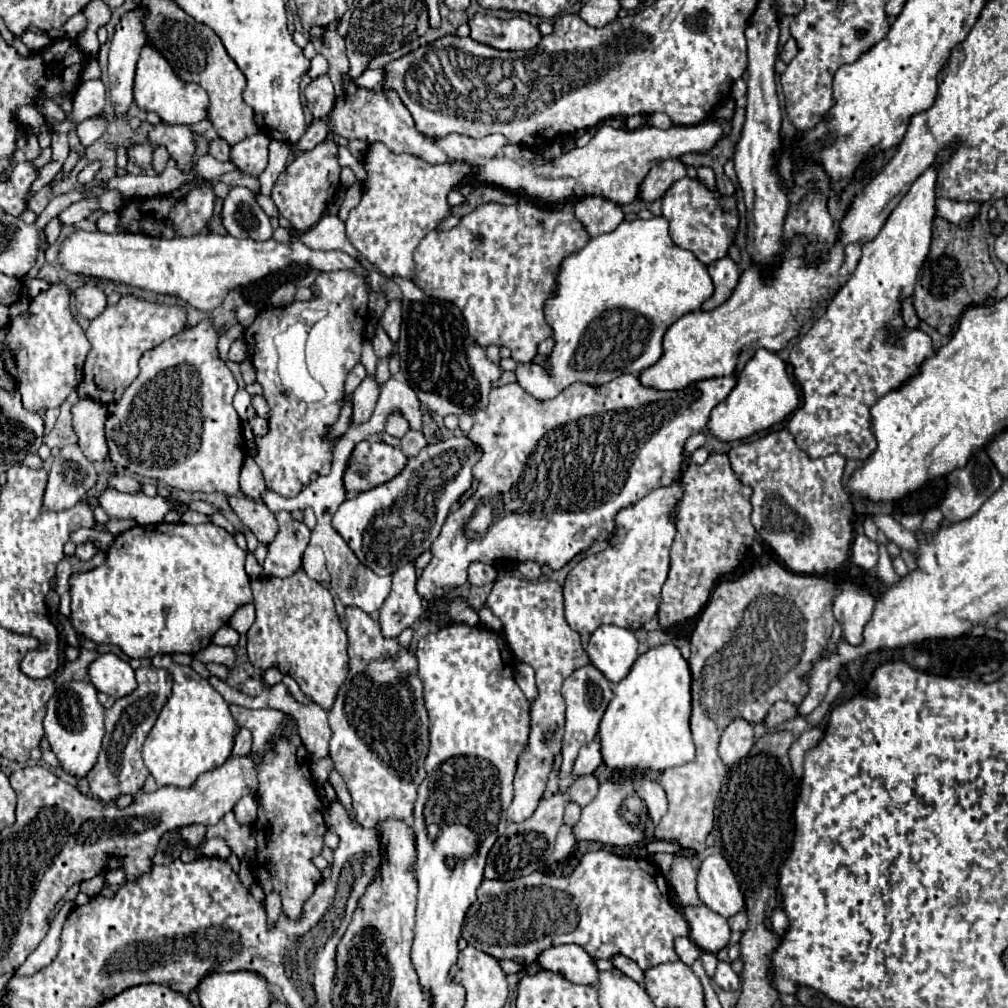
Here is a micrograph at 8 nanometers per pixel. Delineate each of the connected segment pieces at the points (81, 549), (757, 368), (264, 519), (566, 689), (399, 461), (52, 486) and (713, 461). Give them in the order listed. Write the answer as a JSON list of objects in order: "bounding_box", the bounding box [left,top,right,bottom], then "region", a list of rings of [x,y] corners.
[{"bounding_box":[76,542,100,560],"region":[[[82,542],[82,544],[76,546],[76,556],[80,560],[90,560],[96,552],[100,552],[100,548],[98,548],[96,542]]]},{"bounding_box":[708,348,800,440],"region":[[[758,348],[742,368],[732,392],[712,410],[708,430],[718,440],[742,440],[786,420],[800,404],[798,388],[788,374],[788,364],[774,352]]]},{"bounding_box":[228,494,278,544],"region":[[[242,494],[230,496],[228,500],[230,500],[234,512],[240,516],[240,520],[254,532],[254,536],[262,544],[270,544],[274,540],[274,536],[278,534],[278,522],[276,522],[274,514],[266,508],[266,504],[244,498]]]},{"bounding_box":[558,664,612,792],"region":[[[592,664],[582,666],[578,670],[574,670],[562,686],[562,696],[566,700],[566,732],[564,732],[564,740],[562,740],[562,766],[560,766],[560,782],[558,782],[558,790],[564,792],[566,788],[572,786],[574,776],[572,776],[572,762],[578,756],[580,746],[584,746],[588,740],[592,740],[592,736],[598,734],[598,724],[604,716],[604,710],[608,708],[610,700],[612,700],[612,690],[610,690],[610,682],[606,680],[606,676]]]},{"bounding_box":[344,440,408,494],"region":[[[362,440],[348,458],[348,466],[344,470],[344,490],[348,494],[372,490],[398,476],[406,462],[408,458],[402,450],[378,440]]]},{"bounding_box":[42,444,98,512],"region":[[[68,444],[60,448],[48,474],[42,508],[48,512],[72,508],[86,498],[86,492],[96,484],[96,480],[98,472],[94,464],[80,452],[78,444]]]},{"bounding_box":[658,454,756,626],"region":[[[710,454],[710,458],[702,466],[690,462],[688,470],[684,474],[682,490],[684,490],[684,494],[672,512],[676,536],[674,536],[674,542],[670,548],[670,572],[662,586],[662,602],[658,608],[660,626],[672,626],[674,622],[684,622],[688,618],[696,618],[702,612],[704,604],[708,602],[708,596],[712,594],[716,580],[722,574],[732,572],[744,560],[748,548],[754,542],[754,534],[756,534],[756,530],[750,522],[752,490],[736,480],[736,474],[732,472],[726,454]]]}]

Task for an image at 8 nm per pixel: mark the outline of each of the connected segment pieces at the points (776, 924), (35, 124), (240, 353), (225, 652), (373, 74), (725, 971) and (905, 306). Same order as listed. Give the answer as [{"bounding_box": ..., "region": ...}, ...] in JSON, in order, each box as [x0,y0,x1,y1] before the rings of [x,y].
[{"bounding_box":[770,908,788,936],"region":[[[774,908],[774,912],[770,914],[770,922],[772,922],[772,930],[778,936],[784,936],[784,932],[788,930],[788,916],[784,914],[782,908]]]},{"bounding_box":[18,106,44,134],"region":[[[20,106],[18,108],[18,120],[26,124],[28,132],[32,132],[32,134],[42,132],[42,122],[44,120],[42,120],[42,116],[40,116],[40,112],[36,108],[32,108],[32,106]]]},{"bounding_box":[228,338,248,362],"region":[[[238,338],[238,340],[232,344],[230,352],[228,352],[228,360],[232,360],[232,362],[242,362],[242,360],[246,360],[246,354],[248,354],[246,342],[244,342],[242,338]]]},{"bounding_box":[196,646,236,666],"region":[[[208,646],[204,650],[200,650],[196,654],[196,658],[202,662],[202,664],[208,664],[208,662],[218,662],[218,664],[226,664],[226,666],[232,666],[234,660],[236,660],[236,652],[234,648],[230,646]]]},{"bounding_box":[356,68,384,88],"region":[[[376,68],[376,70],[364,72],[360,78],[356,78],[356,84],[364,84],[366,88],[374,88],[374,86],[380,86],[382,80],[384,80],[384,68]]]},{"bounding_box":[712,960,740,990],"region":[[[718,960],[718,968],[716,968],[716,974],[712,976],[712,982],[722,990],[740,988],[740,976],[730,968],[730,962],[724,962],[724,960]]]},{"bounding_box":[902,298,920,328],"region":[[[906,298],[906,300],[902,302],[902,318],[904,318],[904,322],[906,322],[910,328],[916,328],[916,326],[920,324],[920,318],[918,318],[918,314],[916,314],[916,310],[914,310],[912,298]]]}]

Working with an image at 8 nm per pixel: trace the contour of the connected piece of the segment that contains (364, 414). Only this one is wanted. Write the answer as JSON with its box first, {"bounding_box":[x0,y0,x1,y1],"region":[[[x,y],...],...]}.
{"bounding_box":[352,374,380,422],"region":[[[366,374],[366,378],[360,382],[360,386],[354,392],[354,410],[352,410],[352,420],[364,422],[372,416],[372,410],[378,402],[380,396],[380,386],[374,374]]]}

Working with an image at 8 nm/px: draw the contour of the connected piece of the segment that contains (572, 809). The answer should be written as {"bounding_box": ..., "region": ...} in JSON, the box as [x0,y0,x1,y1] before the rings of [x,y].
{"bounding_box":[564,802,580,826],"region":[[[568,802],[564,808],[564,822],[568,826],[574,826],[578,822],[578,818],[580,818],[580,806],[576,802]]]}

